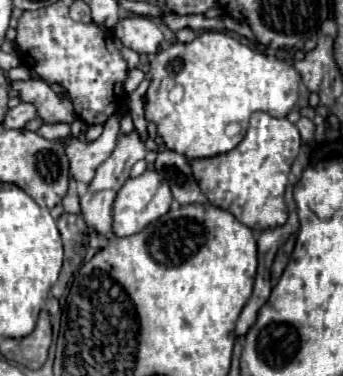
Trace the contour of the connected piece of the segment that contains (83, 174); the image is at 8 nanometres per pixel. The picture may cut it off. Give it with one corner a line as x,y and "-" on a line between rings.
111,116
103,126
103,134
95,142
87,144
77,140
75,136
59,138
61,144
65,144
65,154
71,162
71,174
77,182
89,184
93,180
97,166
111,156
117,142
117,134
119,134
119,118

